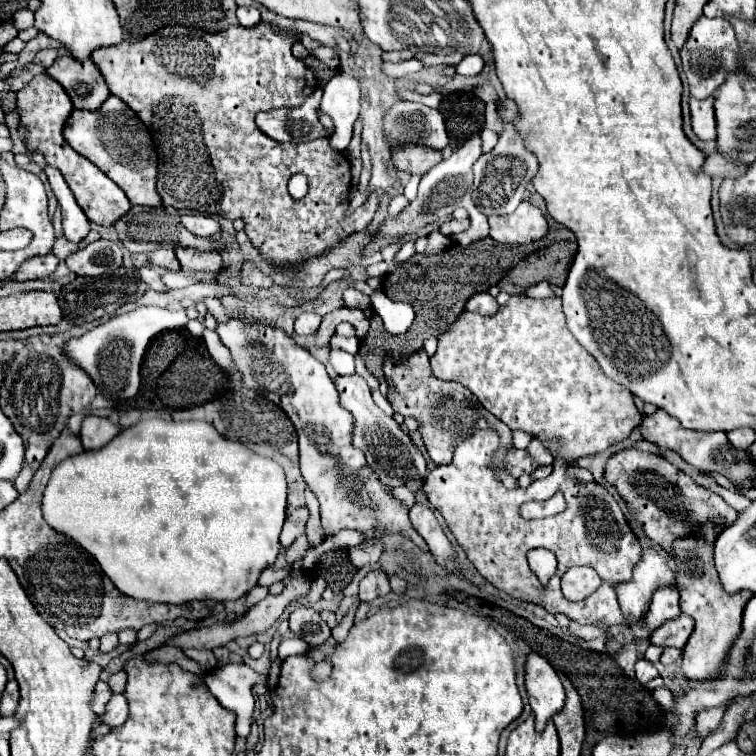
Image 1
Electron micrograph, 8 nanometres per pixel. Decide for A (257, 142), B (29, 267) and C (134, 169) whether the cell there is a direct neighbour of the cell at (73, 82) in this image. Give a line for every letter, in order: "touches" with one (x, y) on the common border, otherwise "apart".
A: touches (101, 75)
B: apart
C: touches (92, 110)

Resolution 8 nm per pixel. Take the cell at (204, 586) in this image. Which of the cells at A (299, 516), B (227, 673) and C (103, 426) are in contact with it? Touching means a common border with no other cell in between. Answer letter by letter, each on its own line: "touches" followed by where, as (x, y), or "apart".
A: touches (282, 529)
B: apart
C: touches (100, 447)

